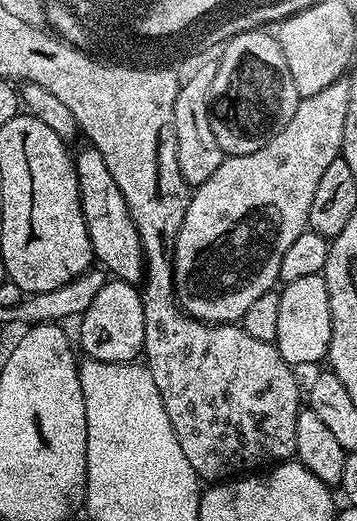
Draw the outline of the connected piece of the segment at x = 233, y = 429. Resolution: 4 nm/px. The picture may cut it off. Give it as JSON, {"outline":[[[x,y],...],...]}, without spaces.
{"outline":[[[70,95],[62,97],[62,104],[74,114],[80,133],[88,136],[91,148],[97,149],[106,159],[106,167],[110,175],[114,175],[114,183],[118,183],[118,191],[122,191],[122,199],[126,199],[126,207],[138,227],[138,235],[144,252],[144,279],[142,296],[144,299],[144,314],[146,315],[146,339],[144,340],[143,360],[146,362],[148,374],[154,379],[154,387],[158,387],[158,395],[162,395],[162,407],[166,407],[166,415],[170,415],[170,423],[174,427],[174,435],[178,435],[178,443],[182,443],[182,455],[186,455],[190,467],[204,483],[219,483],[241,475],[252,475],[265,467],[271,467],[281,461],[293,460],[296,456],[296,432],[298,431],[298,415],[302,408],[302,385],[296,382],[293,366],[282,359],[275,344],[271,341],[254,339],[246,335],[246,331],[236,323],[231,325],[209,325],[207,321],[195,321],[193,317],[182,315],[182,310],[176,303],[176,286],[174,285],[174,251],[178,231],[182,227],[182,219],[186,215],[190,186],[178,167],[178,147],[176,145],[154,145],[154,133],[160,127],[160,117],[134,117],[134,101],[114,101],[114,95]]]}

